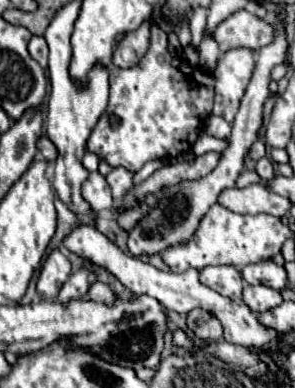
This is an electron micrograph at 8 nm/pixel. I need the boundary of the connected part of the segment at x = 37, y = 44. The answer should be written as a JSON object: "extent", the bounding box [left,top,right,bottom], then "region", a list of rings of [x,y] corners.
{"extent":[28,37,48,69],"region":[[[32,37],[30,45],[28,45],[28,51],[30,51],[32,59],[36,59],[40,63],[42,69],[48,67],[48,45],[46,45],[44,37]]]}

